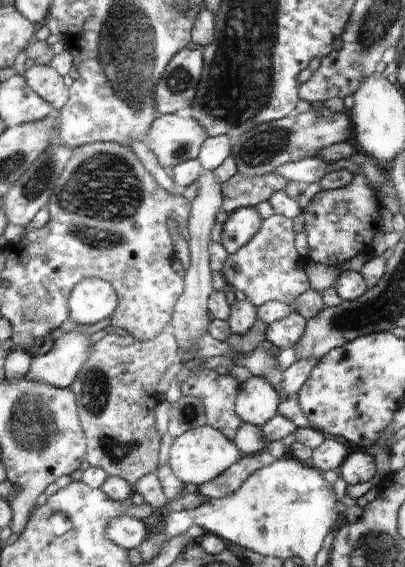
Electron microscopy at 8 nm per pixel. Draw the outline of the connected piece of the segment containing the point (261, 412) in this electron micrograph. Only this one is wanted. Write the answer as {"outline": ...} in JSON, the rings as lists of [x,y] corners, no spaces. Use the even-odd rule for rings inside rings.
{"outline":[[[251,377],[239,385],[235,408],[244,423],[262,427],[277,415],[280,397],[268,380]]]}

